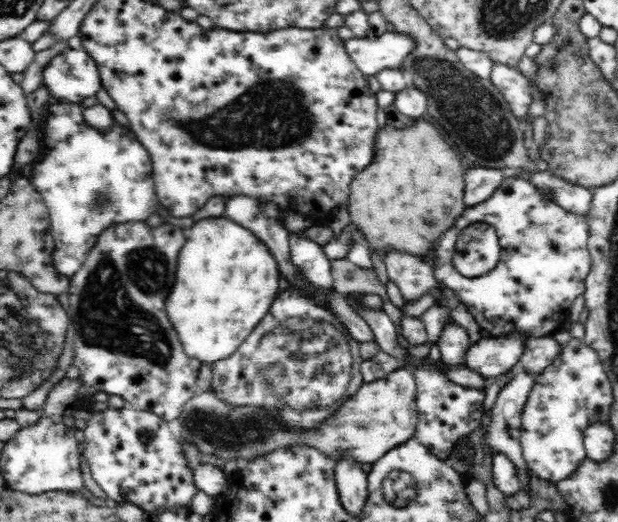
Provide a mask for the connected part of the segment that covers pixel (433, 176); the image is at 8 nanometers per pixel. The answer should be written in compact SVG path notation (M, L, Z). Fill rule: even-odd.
M418 121L412 127L396 129L386 122L379 127L374 145L374 159L369 166L355 175L349 185L349 200L346 206L351 223L358 225L368 243L378 253L389 253L392 249L406 254L424 256L434 241L454 226L454 221L464 213L464 169L452 147L442 139L438 129L428 121Z

